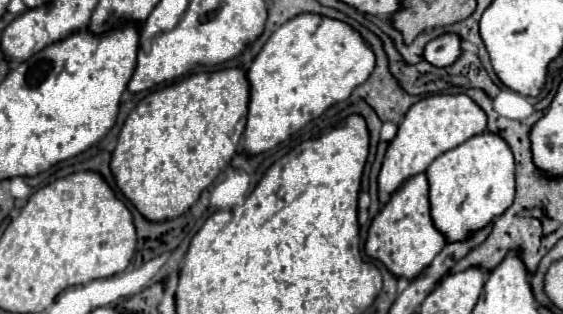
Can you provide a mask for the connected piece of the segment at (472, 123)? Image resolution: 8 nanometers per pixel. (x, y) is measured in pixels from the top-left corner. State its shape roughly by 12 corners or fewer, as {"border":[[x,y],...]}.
{"border":[[467,94],[409,108],[379,172],[387,202],[409,176],[485,132]]}

